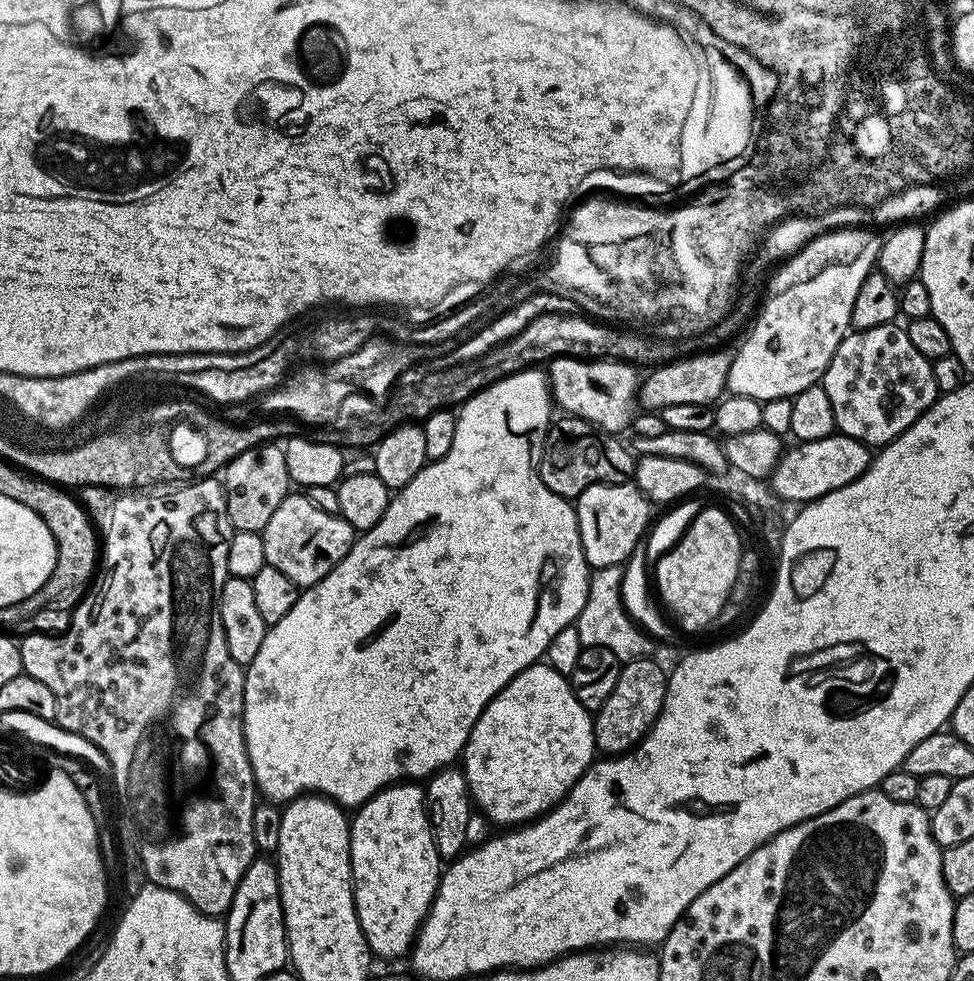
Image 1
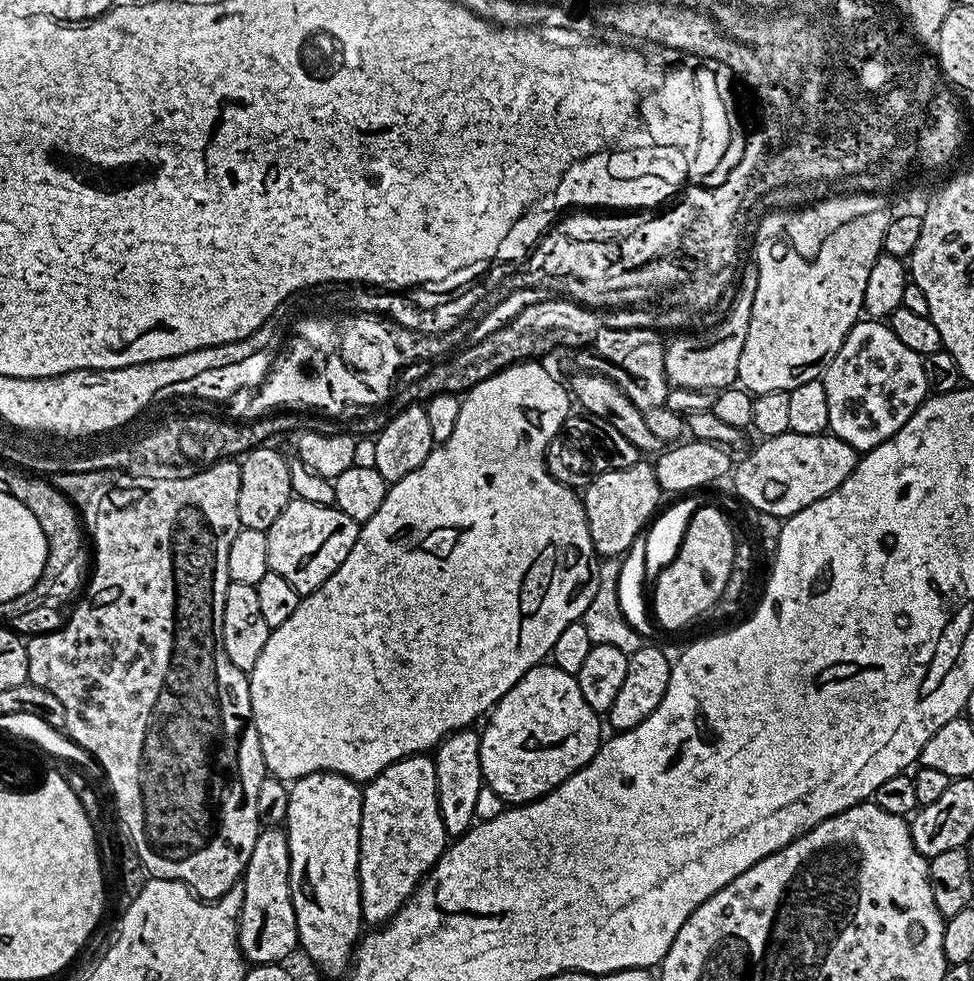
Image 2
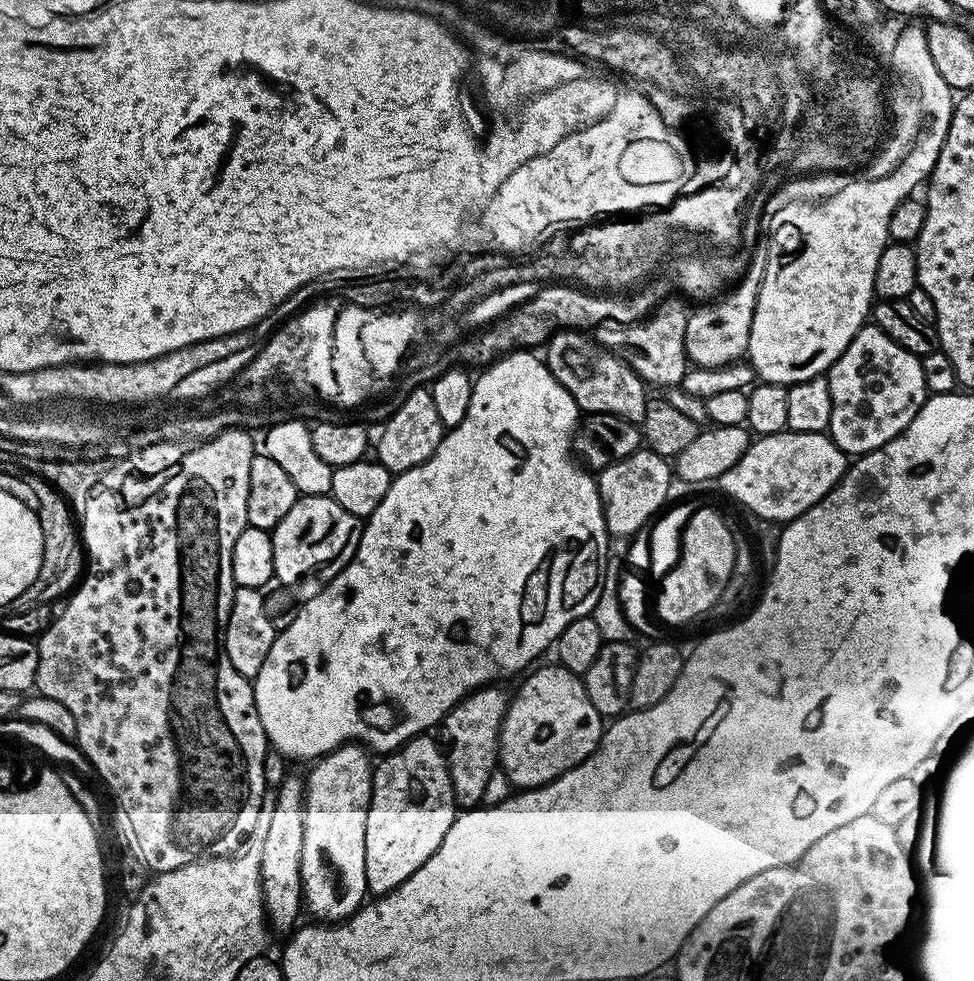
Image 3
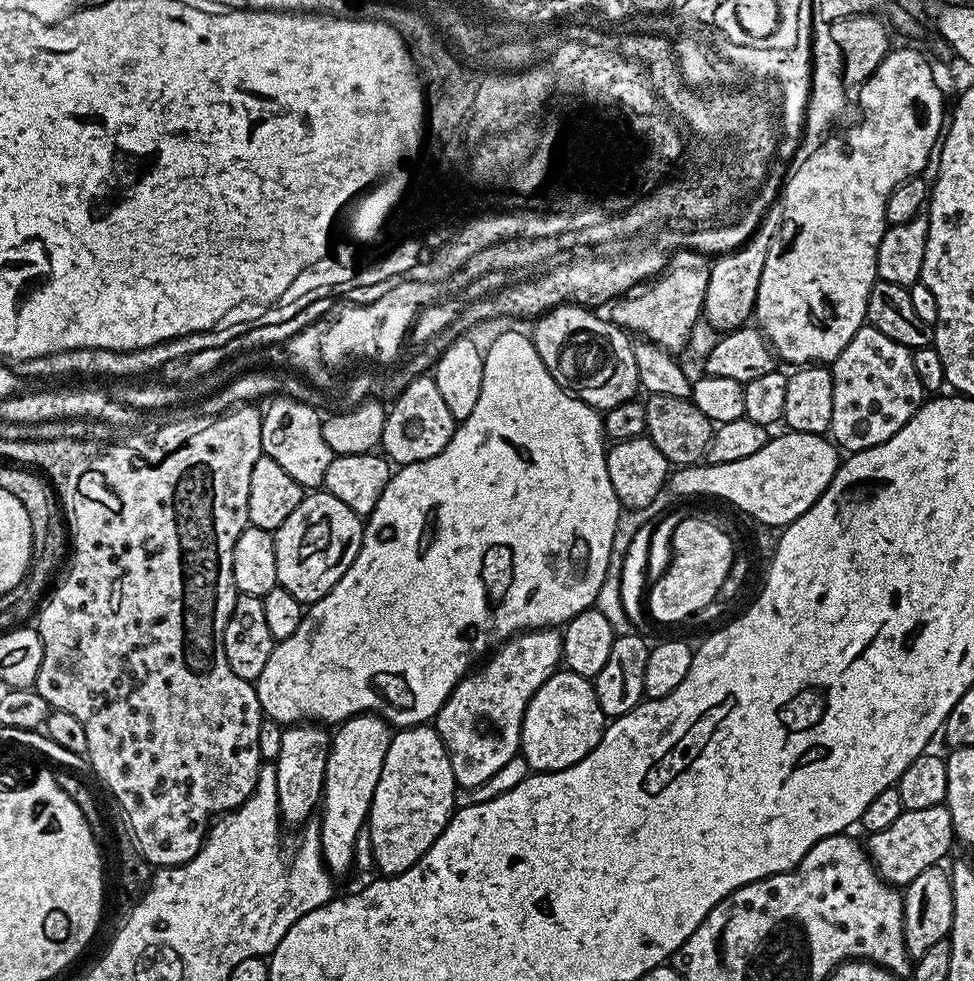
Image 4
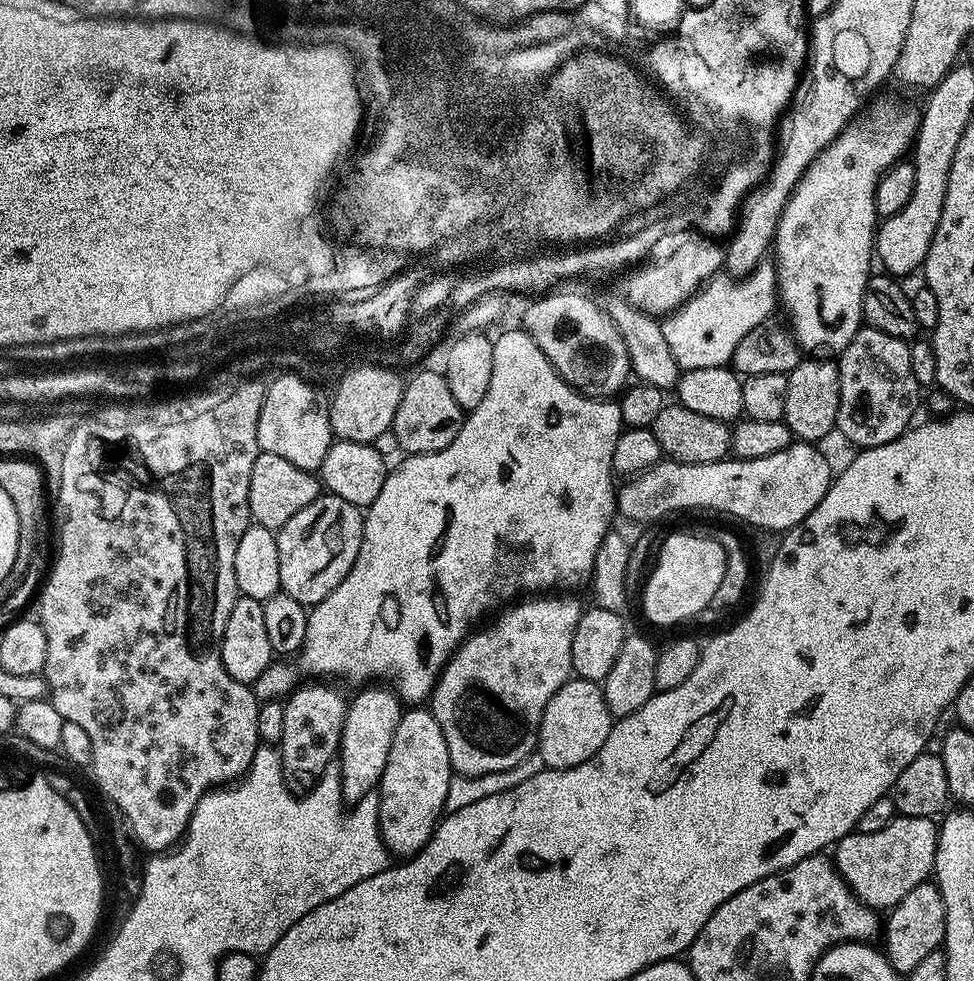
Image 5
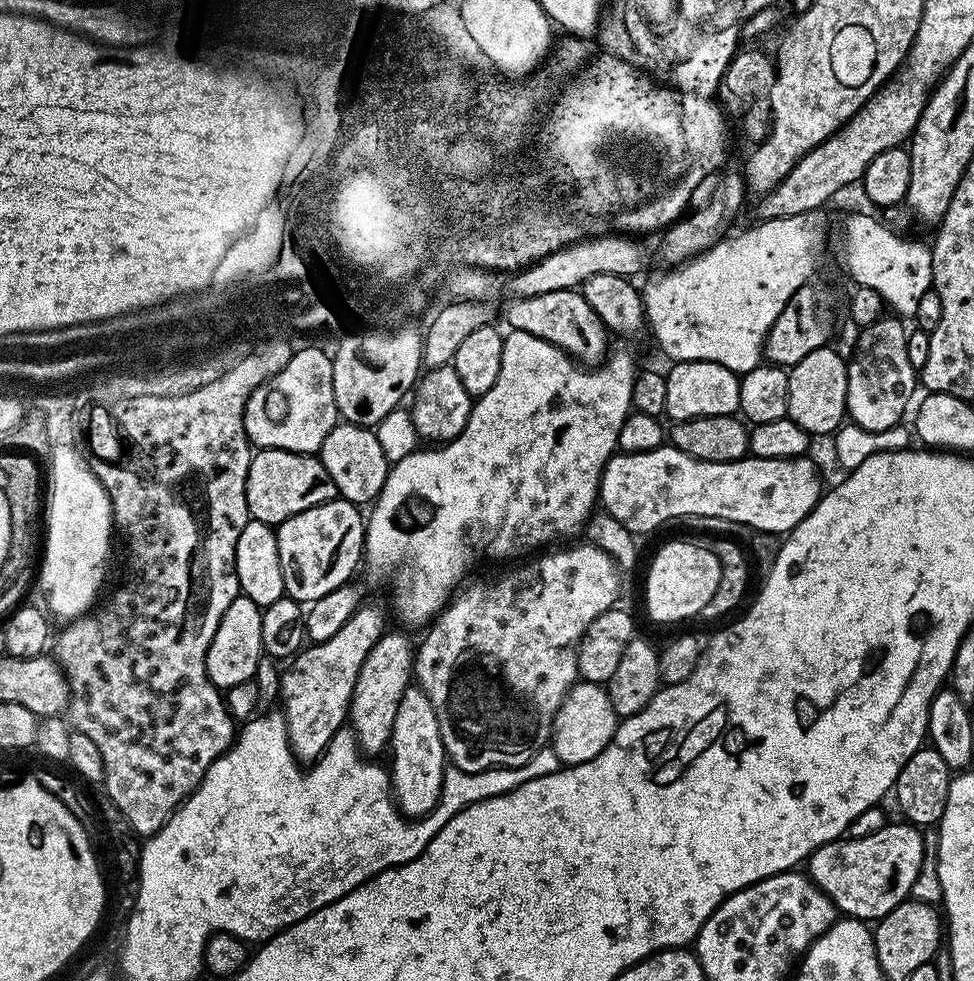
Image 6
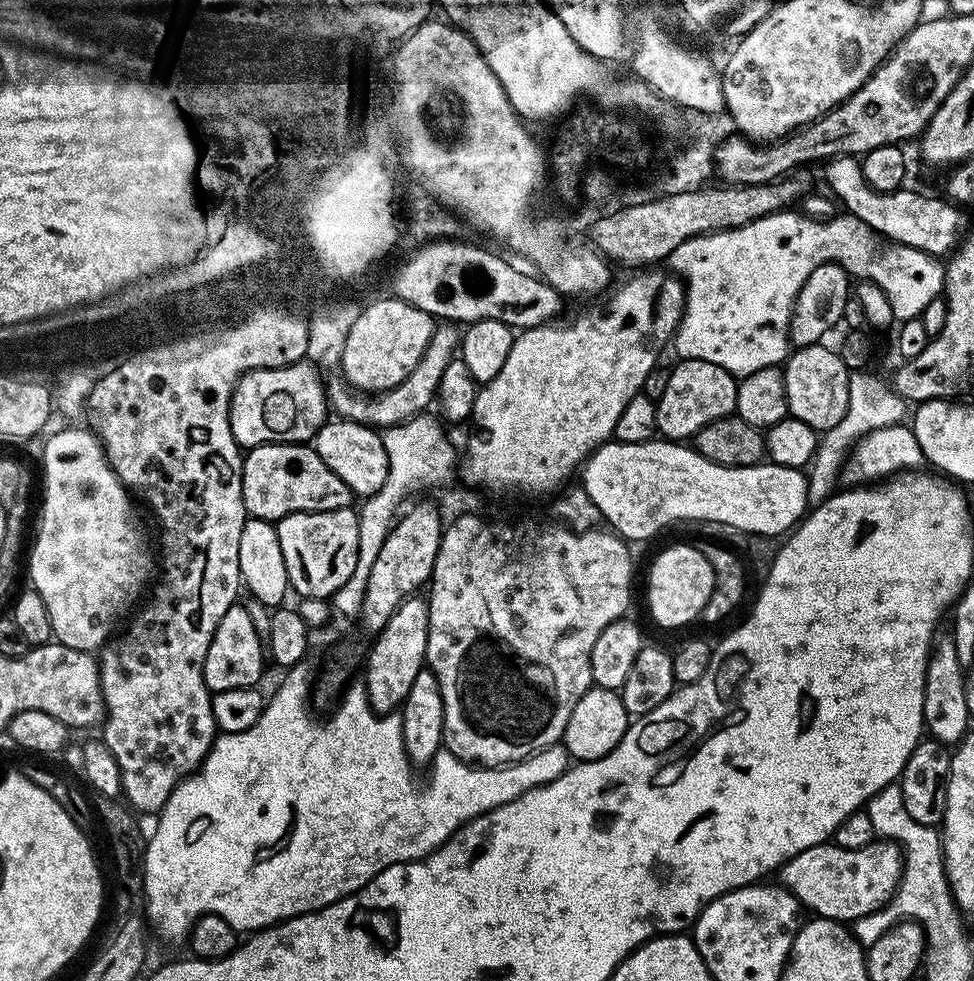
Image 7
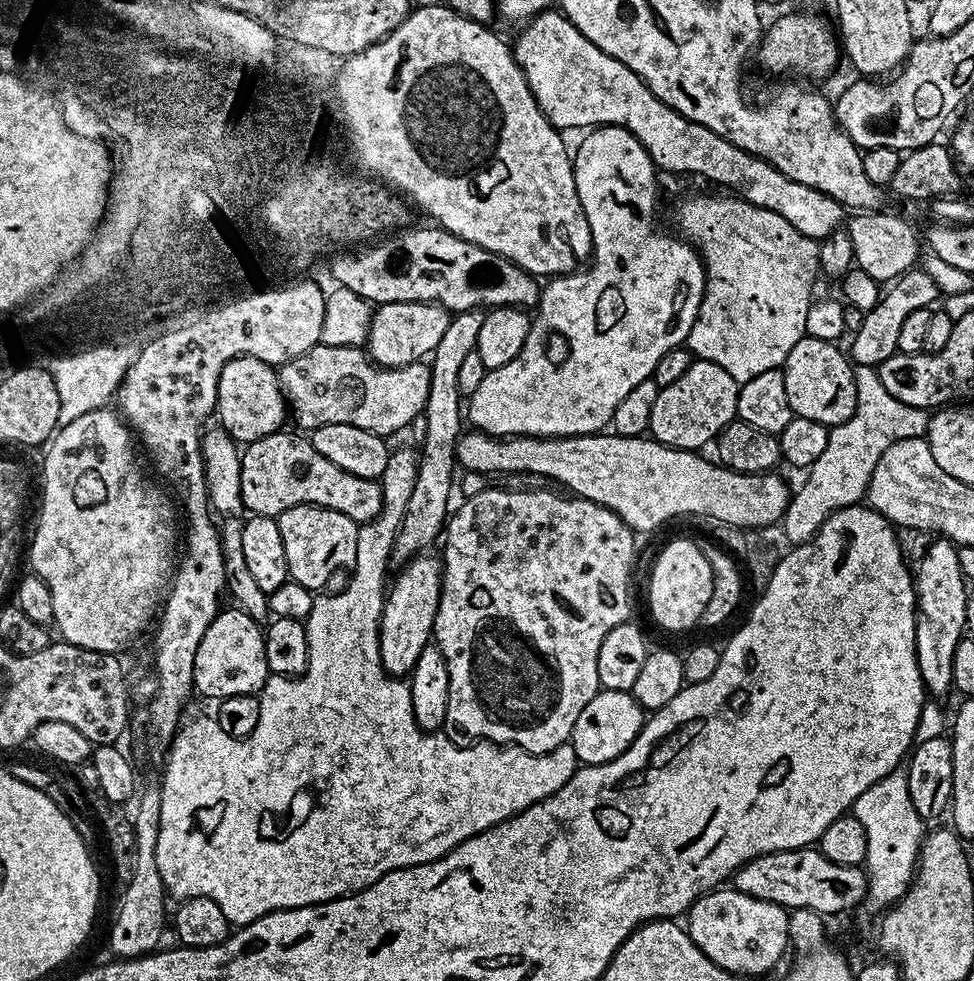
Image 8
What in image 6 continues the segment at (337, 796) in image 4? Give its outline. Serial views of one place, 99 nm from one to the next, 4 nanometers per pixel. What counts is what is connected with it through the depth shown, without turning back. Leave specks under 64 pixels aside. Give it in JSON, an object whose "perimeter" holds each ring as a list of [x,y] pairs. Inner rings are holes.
{"perimeter":[[[385,631],[374,650],[366,654],[366,662],[362,662],[362,670],[354,686],[350,726],[361,749],[368,754],[376,754],[372,752],[380,752],[383,748],[385,751],[389,747],[398,702],[402,702],[402,694],[406,694],[414,680],[414,644],[403,636],[403,631],[400,632]]]}

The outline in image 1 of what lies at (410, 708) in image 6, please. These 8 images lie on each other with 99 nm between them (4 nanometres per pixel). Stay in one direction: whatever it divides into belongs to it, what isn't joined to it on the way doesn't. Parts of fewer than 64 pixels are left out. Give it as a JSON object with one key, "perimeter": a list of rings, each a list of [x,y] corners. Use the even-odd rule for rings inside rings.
{"perimeter":[[[419,783],[390,784],[355,809],[350,820],[350,862],[354,906],[369,952],[384,960],[407,957],[432,909],[442,875]]]}

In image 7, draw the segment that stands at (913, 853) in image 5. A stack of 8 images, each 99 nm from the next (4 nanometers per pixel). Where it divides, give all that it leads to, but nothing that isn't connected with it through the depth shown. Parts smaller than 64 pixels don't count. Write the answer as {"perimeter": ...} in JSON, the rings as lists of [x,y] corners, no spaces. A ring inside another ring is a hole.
{"perimeter":[[[877,838],[870,846],[862,846],[862,850],[846,850],[834,842],[825,842],[810,846],[810,850],[802,850],[802,854],[794,854],[794,858],[780,865],[778,880],[785,890],[798,898],[801,906],[812,911],[809,913],[825,920],[851,922],[876,912],[891,900],[902,878],[903,869],[904,853],[901,852],[899,844],[893,844],[890,840]]]}

